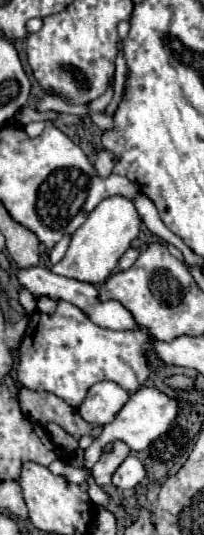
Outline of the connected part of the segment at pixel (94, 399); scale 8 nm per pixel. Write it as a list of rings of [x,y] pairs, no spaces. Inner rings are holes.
[[[100,381],[94,383],[88,389],[86,399],[78,407],[78,413],[84,421],[104,425],[114,419],[114,415],[122,409],[122,403],[126,403],[128,393],[112,381]]]

